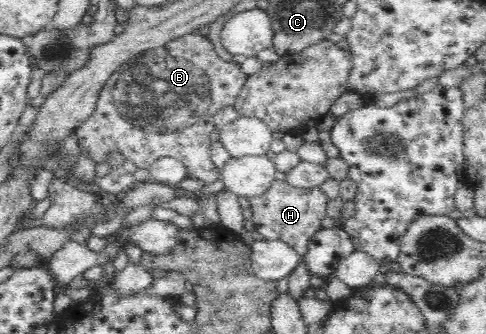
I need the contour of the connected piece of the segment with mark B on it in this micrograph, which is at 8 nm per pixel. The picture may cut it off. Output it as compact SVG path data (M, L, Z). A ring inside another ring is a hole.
M192 33L181 36L176 40L171 40L164 46L144 51L143 53L129 58L126 62L123 62L112 73L112 76L109 77L108 82L104 84L104 88L100 90L98 102L92 116L90 116L84 124L81 124L75 130L80 150L85 150L97 164L105 162L112 150L119 150L122 155L124 155L124 159L132 161L132 163L136 165L137 169L148 170L150 169L150 166L156 162L156 160L172 157L176 158L182 165L185 166L186 176L204 181L204 186L212 184L215 180L220 179L220 170L216 169L216 165L214 165L214 162L212 161L210 152L213 142L209 140L209 134L214 132L215 129L213 118L218 110L222 110L222 108L226 108L227 106L233 106L235 100L240 94L241 88L245 85L247 76L242 72L238 63L224 61L220 58L220 56L218 56L218 54L216 54L216 50L214 48L216 48L216 46L214 46L207 36L200 35L199 33Z

